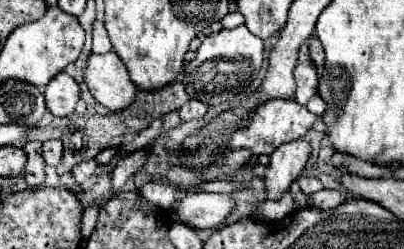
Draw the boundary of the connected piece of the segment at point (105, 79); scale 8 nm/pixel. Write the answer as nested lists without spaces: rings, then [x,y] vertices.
[[[115,52],[91,54],[83,70],[83,80],[93,98],[111,110],[127,108],[137,96],[137,88]]]

